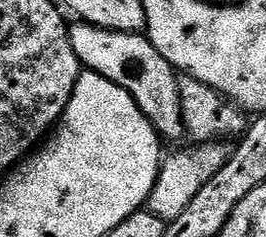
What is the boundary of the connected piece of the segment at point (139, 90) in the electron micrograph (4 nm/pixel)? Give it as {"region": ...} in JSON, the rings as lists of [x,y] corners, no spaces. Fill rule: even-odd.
{"region":[[[88,23],[69,25],[71,47],[75,47],[75,55],[88,72],[98,73],[111,83],[123,87],[135,99],[137,106],[147,115],[155,131],[166,142],[177,141],[186,136],[185,124],[181,121],[181,100],[177,86],[178,70],[171,62],[163,59],[159,51],[149,41],[148,36],[141,33],[128,33],[104,29],[99,25]],[[169,140],[169,141],[168,141]]]}

